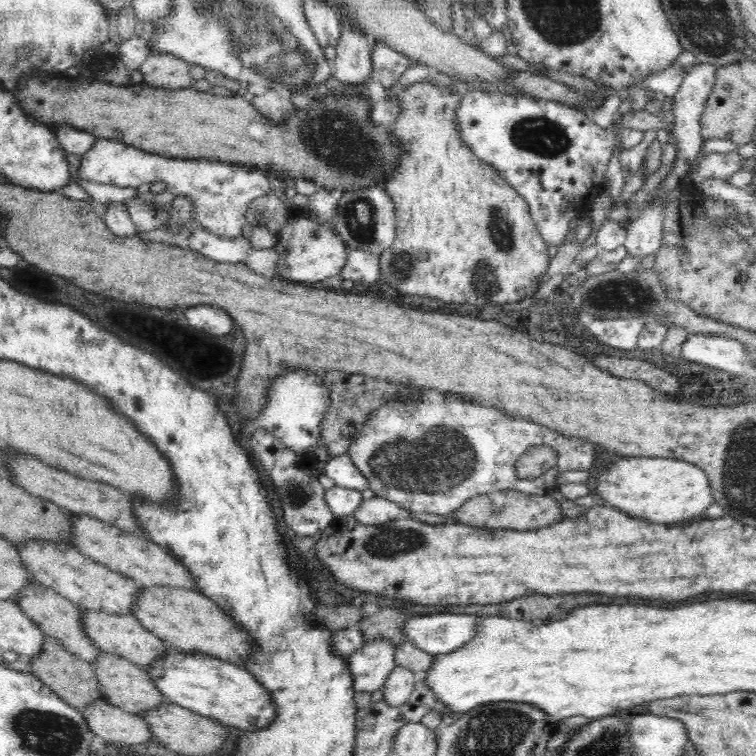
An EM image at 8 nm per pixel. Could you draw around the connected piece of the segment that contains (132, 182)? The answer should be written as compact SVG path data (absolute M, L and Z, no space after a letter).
M97 138L94 146L81 154L76 176L92 182L134 189L144 182L152 183L156 188L166 187L175 198L178 196L191 198L194 205L192 221L196 221L200 227L216 235L228 238L246 233L247 208L252 200L272 193L270 185L272 178L259 168L210 159L165 157L118 140L102 140L102 138Z

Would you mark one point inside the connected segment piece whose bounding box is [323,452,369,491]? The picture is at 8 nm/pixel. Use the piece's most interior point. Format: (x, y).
(340, 468)

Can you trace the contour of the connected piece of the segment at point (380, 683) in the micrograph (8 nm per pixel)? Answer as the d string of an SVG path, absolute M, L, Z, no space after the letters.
M376 638L366 641L360 650L347 657L355 692L373 693L383 688L396 667L395 646L385 638Z

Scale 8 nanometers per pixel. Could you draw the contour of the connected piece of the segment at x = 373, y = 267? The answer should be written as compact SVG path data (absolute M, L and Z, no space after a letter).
M347 247L347 259L339 274L346 280L372 284L381 278L379 255Z

